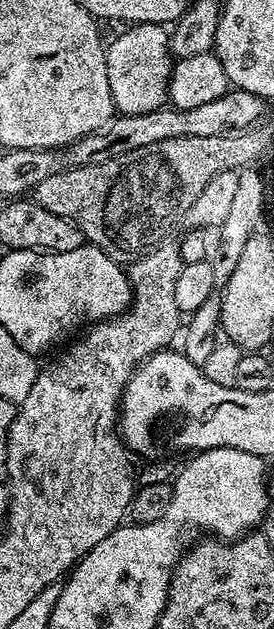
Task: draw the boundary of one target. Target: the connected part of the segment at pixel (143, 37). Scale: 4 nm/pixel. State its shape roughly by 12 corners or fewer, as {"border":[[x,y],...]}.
{"border":[[140,22],[106,46],[118,114],[163,109],[174,62],[165,25]]}

